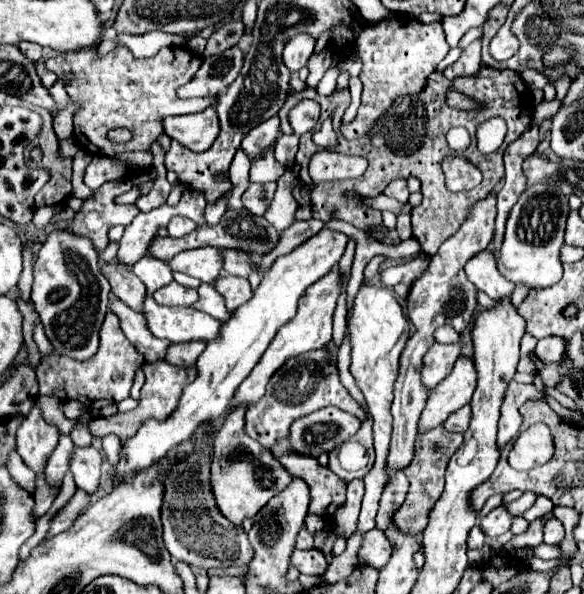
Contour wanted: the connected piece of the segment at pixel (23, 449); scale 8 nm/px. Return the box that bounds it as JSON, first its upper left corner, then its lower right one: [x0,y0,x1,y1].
[17,408,59,474]

